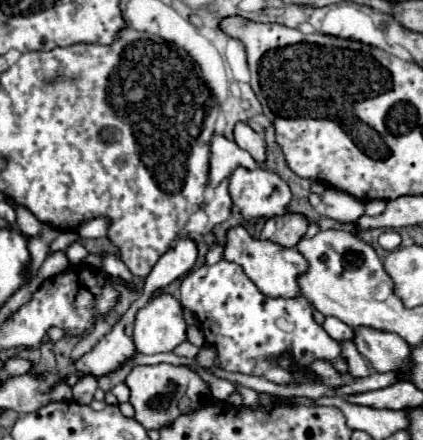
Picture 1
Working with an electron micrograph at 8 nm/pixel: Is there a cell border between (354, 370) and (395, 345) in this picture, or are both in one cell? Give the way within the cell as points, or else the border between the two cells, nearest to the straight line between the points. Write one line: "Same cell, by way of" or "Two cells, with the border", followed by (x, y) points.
Two cells, with the border (352, 341), (354, 342), (355, 348), (358, 348), (360, 355), (362, 355), (362, 357), (365, 357), (369, 361), (369, 366), (371, 366), (371, 368)

